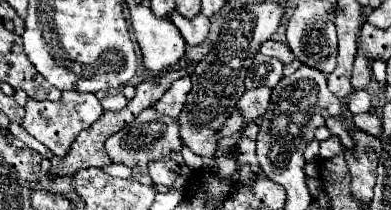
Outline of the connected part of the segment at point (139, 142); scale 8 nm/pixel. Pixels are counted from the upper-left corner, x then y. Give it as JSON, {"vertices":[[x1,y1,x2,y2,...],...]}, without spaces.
{"vertices":[[152,108,142,110,142,114,132,124,128,124,126,128,122,128,120,132,112,134,106,140,106,150,108,150,108,156,112,158,112,162,132,168,132,178,138,180,140,184,146,184,146,186,152,182,150,174,148,174,148,162,156,160,160,156,170,156,172,160,176,160,178,166,182,168,182,178,188,180,192,170,184,164,180,148,182,148,182,138,180,138,178,122,174,118,168,118,166,114,158,114]]}

